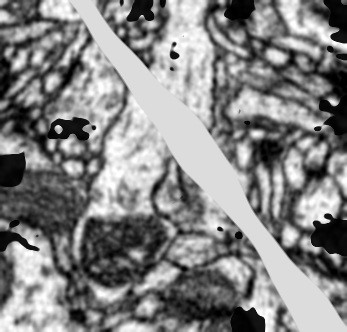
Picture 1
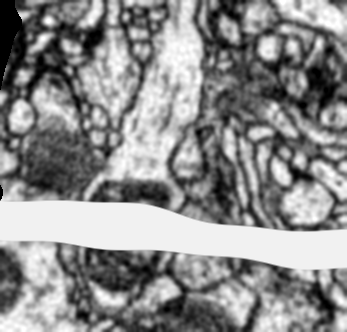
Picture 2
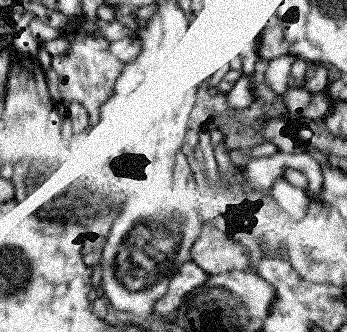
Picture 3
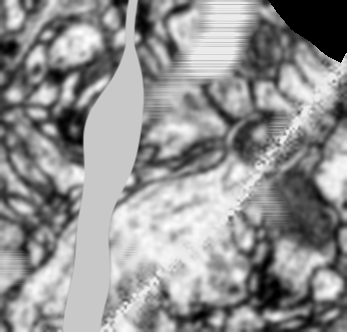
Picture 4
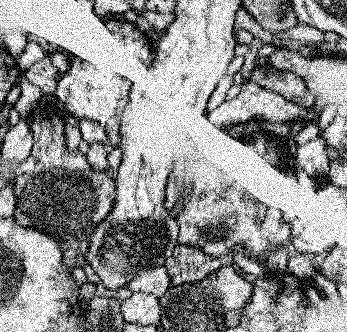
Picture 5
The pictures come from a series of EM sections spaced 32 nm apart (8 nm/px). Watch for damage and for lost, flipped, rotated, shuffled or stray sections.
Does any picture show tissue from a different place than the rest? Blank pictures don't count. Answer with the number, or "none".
none

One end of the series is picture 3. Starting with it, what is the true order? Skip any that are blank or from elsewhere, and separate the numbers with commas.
3, 2, 1, 4, 5

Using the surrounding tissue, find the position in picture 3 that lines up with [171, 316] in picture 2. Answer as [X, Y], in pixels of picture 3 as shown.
[194, 302]

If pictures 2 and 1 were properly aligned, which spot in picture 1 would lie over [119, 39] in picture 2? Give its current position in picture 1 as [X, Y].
[101, 66]

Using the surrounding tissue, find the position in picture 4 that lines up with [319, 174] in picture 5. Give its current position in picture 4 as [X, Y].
[54, 75]

